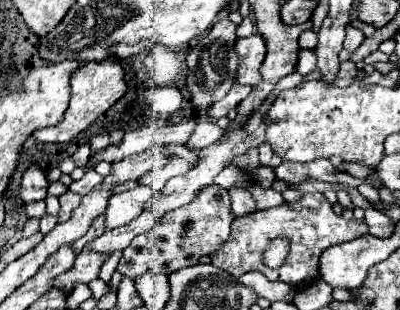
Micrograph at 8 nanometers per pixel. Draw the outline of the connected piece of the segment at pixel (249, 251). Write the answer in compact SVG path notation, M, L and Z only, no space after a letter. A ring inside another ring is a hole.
M305 193L295 203L283 203L271 209L255 211L245 217L237 217L231 225L229 241L211 255L211 263L235 277L241 277L243 273L257 269L269 281L283 281L283 283L297 287L303 283L311 283L313 279L319 277L319 257L327 247L353 241L367 233L369 233L369 227L365 219L345 221L341 215L337 215L331 209L331 203L321 193ZM277 237L289 239L289 255L281 267L271 269L263 263L263 253L267 245Z

